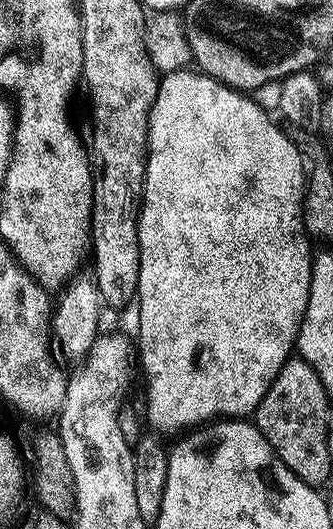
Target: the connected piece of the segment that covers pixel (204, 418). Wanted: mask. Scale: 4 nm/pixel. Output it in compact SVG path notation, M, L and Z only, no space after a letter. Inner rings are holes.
M188 67L188 68L186 68L186 69L178 69L178 70L177 70L177 71L173 71L173 72L172 72L172 73L168 73L168 74L166 74L166 76L164 76L164 77L163 77L163 78L162 78L162 80L160 80L160 82L159 82L159 90L158 90L158 91L157 91L157 99L156 99L156 100L155 100L155 102L154 102L154 103L153 103L153 107L152 107L152 108L151 108L151 114L150 114L150 115L149 115L149 127L148 127L148 128L147 128L147 170L146 170L146 171L145 171L145 183L144 183L144 184L143 184L143 204L142 204L142 205L140 205L140 207L139 207L139 292L138 292L138 294L137 294L137 306L138 306L138 305L139 305L139 349L138 349L138 345L137 345L137 357L138 357L138 360L139 360L139 357L140 357L140 359L141 359L141 360L143 360L143 369L144 369L144 371L145 371L145 372L147 372L147 415L146 415L146 411L145 411L145 417L146 417L146 420L147 420L147 421L148 421L148 419L149 419L149 420L151 420L151 421L152 421L152 423L153 423L153 424L155 424L155 425L156 425L156 426L155 426L155 425L152 425L152 426L154 426L154 428L155 428L155 429L156 429L156 430L159 430L159 431L162 431L162 432L163 432L163 433L164 433L164 434L167 434L167 433L175 433L175 432L176 432L176 433L175 433L175 434L178 434L178 433L179 433L179 432L180 432L180 431L190 431L190 430L192 430L192 429L194 429L194 428L196 428L196 427L202 427L202 426L204 426L204 425L206 425L206 424L208 424L208 423L210 423L210 422L212 422L212 421L214 421L214 420L216 420L216 419L243 419L243 418L246 418L246 417L247 417L247 416L248 416L248 415L251 415L251 414L254 414L254 412L255 412L255 408L256 408L256 407L258 407L258 406L259 406L259 404L260 404L260 403L261 403L261 399L262 399L262 398L263 398L263 396L264 396L264 395L265 395L265 391L269 391L269 387L270 387L270 386L271 386L271 384L272 384L272 383L273 383L273 379L277 379L277 375L278 375L278 374L279 374L279 372L280 372L280 371L281 371L281 367L282 367L282 366L283 366L283 365L284 365L284 364L285 364L285 363L286 363L286 362L287 362L287 360L288 360L288 359L289 359L289 358L290 358L290 357L291 357L291 356L292 356L292 355L293 355L293 350L294 350L294 349L295 349L295 348L296 348L296 345L297 345L297 342L298 342L298 339L299 339L299 328L300 328L300 327L301 327L301 323L302 323L302 322L303 322L303 316L304 316L304 315L305 315L305 307L306 307L306 306L307 306L307 304L308 304L308 303L309 303L309 287L308 287L308 286L307 286L307 279L308 279L308 276L309 276L309 266L310 266L310 264L311 264L311 262L312 262L312 260L313 260L313 248L312 248L312 249L311 249L311 245L312 245L312 246L313 246L313 241L312 241L312 238L310 238L310 237L308 237L308 236L307 236L307 228L305 228L305 226L304 226L304 225L303 225L303 197L304 197L304 196L305 196L305 195L306 195L306 193L307 193L307 180L306 180L306 179L305 179L305 167L301 167L301 159L302 159L302 158L303 158L303 155L302 155L302 152L301 152L301 149L300 149L300 146L299 146L299 145L298 145L298 144L297 144L297 145L296 145L296 146L295 146L295 145L294 145L294 143L293 143L293 142L291 142L291 137L290 137L290 135L289 135L289 134L287 134L287 133L286 133L286 131L285 131L285 130L283 130L283 129L282 129L282 127L281 127L281 126L279 126L279 125L278 125L278 123L277 123L277 122L275 122L275 121L274 121L274 119L273 119L273 118L271 118L271 117L274 117L274 116L272 116L272 114L271 114L271 113L270 113L270 112L268 112L268 110L266 110L266 109L263 109L263 108L261 108L261 107L260 107L260 105L258 105L258 104L257 104L257 103L256 103L256 102L255 102L255 99L254 99L254 96L251 96L251 95L248 95L248 94L247 94L247 93L246 93L246 92L243 92L243 91L240 91L240 90L237 90L237 89L231 89L231 88L229 88L229 87L228 87L228 85L223 85L223 84L222 84L222 83L220 83L220 82L219 82L219 81L218 81L218 80L217 80L217 79L213 79L213 78L212 78L212 77L209 77L209 76L207 76L207 74L206 74L206 73L201 73L201 72L198 72L198 71L196 71L196 70L195 70L195 69L194 69L194 68L191 68L191 67Z

